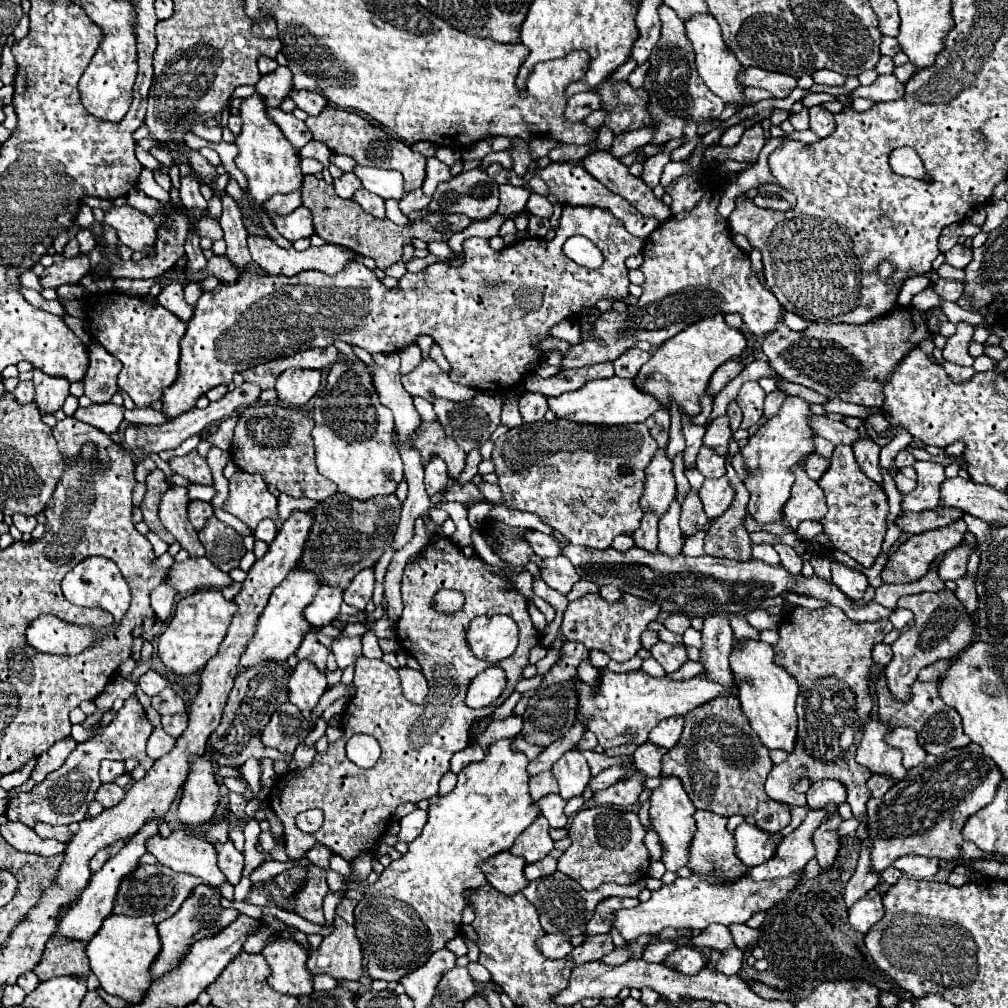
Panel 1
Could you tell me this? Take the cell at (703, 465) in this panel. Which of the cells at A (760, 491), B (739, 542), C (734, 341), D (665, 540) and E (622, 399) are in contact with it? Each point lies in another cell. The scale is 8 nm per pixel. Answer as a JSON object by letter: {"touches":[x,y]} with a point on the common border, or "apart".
{"A":"apart","B":{"touches":[725,465]},"C":"apart","D":"apart","E":"apart"}

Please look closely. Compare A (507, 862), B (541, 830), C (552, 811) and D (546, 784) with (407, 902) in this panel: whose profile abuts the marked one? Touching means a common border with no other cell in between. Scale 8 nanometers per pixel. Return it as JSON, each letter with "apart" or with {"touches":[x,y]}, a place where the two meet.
{"A":{"touches":[486,859]},"B":{"touches":[522,831]},"C":{"touches":[536,807]},"D":{"touches":[528,790]}}

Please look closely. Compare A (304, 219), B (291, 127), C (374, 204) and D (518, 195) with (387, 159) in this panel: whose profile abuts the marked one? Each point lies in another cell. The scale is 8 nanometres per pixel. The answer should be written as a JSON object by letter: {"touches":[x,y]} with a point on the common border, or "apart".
{"A":"apart","B":{"touches":[308,129]},"C":"apart","D":"apart"}

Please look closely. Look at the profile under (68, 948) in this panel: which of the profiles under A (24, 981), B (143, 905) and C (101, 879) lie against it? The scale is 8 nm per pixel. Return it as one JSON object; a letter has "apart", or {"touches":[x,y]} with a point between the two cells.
{"A":{"touches":[36,976]},"B":"apart","C":{"touches":[70,938]}}

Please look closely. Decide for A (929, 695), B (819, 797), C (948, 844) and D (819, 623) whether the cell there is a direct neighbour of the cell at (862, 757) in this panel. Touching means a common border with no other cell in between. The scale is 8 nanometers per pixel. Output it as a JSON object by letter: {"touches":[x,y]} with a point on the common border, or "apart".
{"A":{"touches":[882,722]},"B":"apart","C":{"touches":[903,778]},"D":{"touches":[858,747]}}

